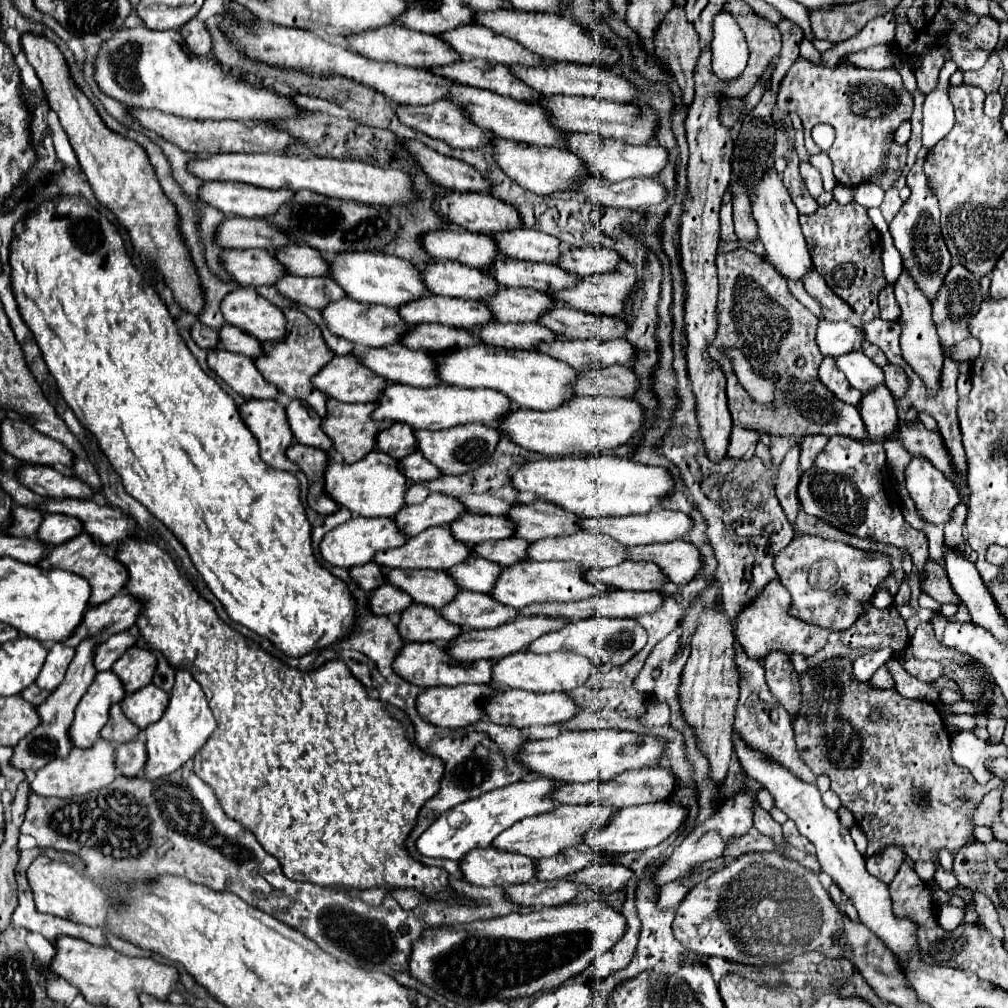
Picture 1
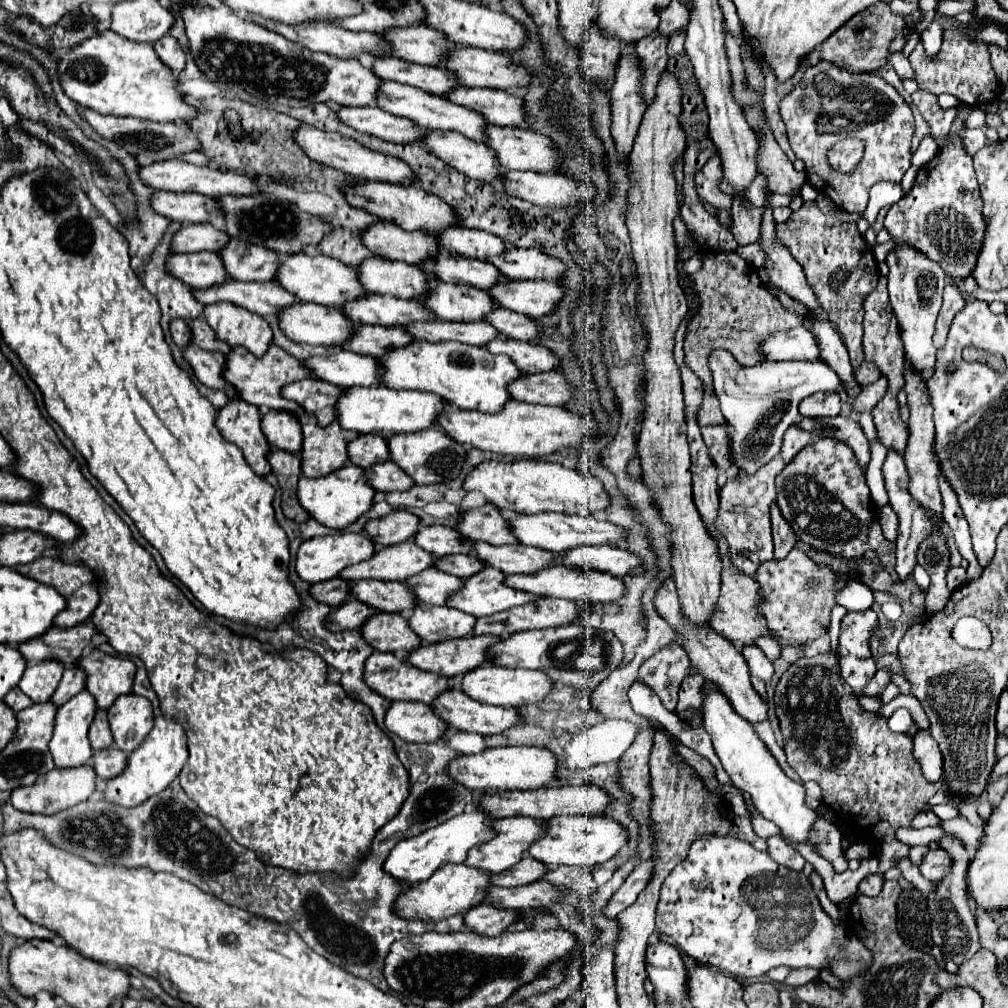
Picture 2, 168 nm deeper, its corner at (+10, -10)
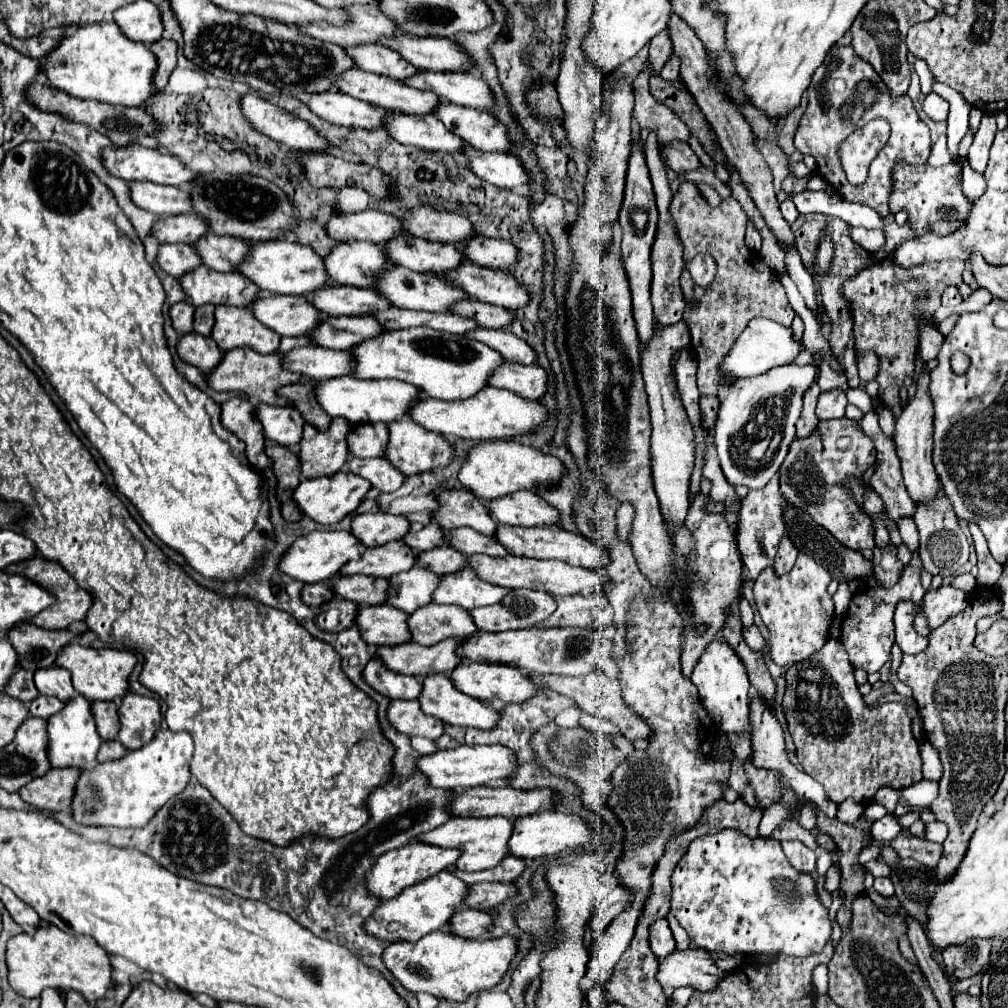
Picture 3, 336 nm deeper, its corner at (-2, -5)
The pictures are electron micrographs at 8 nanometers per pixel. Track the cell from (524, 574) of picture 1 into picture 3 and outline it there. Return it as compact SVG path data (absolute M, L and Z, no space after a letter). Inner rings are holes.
M465 567L441 579L441 585L437 587L437 593L435 593L435 603L475 609L483 605L501 603L509 591L511 589L483 581L471 567Z

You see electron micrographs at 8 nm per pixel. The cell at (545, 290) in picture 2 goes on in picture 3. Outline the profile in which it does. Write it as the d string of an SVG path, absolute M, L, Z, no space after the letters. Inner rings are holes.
M475 263L463 265L461 269L447 275L451 281L457 281L469 297L507 307L507 309L521 309L529 305L529 287L517 281L507 271L495 271L489 267L481 267Z

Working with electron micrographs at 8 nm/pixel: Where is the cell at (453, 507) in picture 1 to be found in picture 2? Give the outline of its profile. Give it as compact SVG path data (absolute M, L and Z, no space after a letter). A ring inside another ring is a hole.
M395 510L383 518L369 520L363 526L363 532L375 546L393 546L413 538L417 534L419 524L421 520L415 514L407 510Z

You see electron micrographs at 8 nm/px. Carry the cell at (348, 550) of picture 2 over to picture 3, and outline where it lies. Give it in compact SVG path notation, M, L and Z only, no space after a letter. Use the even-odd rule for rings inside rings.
M313 531L299 537L293 547L281 559L281 571L303 583L321 583L335 575L347 561L357 561L361 557L361 541L351 531Z

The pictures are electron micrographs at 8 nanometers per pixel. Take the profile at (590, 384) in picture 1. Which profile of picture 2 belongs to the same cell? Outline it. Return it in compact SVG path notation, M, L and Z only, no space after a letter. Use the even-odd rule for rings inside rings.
M549 370L541 374L523 374L507 386L513 400L527 404L563 406L571 398L571 386L565 382L563 374Z

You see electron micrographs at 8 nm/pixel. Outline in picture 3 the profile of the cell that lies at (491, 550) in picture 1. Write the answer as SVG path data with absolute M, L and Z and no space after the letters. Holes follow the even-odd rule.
M441 547L441 549L431 549L421 553L421 557L417 559L417 565L433 571L433 573L441 573L441 575L449 575L455 573L463 567L467 567L467 555L451 549L451 547Z

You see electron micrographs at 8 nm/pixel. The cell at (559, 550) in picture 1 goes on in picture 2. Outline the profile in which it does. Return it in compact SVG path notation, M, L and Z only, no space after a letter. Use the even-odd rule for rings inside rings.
M473 542L473 550L477 558L503 574L535 574L543 568L551 568L555 562L553 552L525 544L493 546L487 542Z

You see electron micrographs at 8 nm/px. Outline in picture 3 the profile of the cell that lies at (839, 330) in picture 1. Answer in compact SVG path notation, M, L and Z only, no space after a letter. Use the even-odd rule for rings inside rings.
M753 319L747 325L747 329L739 335L739 339L735 341L729 357L725 357L725 361L721 363L721 371L725 375L733 375L733 377L761 375L761 373L765 373L773 367L793 363L803 351L805 351L805 347L803 347L801 341L797 341L793 337L791 327L785 327L785 325L769 321L769 319Z

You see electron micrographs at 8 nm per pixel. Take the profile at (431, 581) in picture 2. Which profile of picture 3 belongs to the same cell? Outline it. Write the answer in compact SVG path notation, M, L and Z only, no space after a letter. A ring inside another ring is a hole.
M413 567L411 571L397 573L397 577L389 581L387 603L405 613L413 613L415 609L433 603L433 591L439 587L441 575L423 567Z

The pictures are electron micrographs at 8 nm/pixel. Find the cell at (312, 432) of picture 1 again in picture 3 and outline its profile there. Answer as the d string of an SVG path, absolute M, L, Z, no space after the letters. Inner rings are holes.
M259 403L257 417L263 423L265 437L285 447L295 447L301 441L305 419L295 407L273 407Z

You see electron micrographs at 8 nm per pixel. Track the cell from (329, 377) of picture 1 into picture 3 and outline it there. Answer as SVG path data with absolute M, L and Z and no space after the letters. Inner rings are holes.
M307 381L307 383L293 383L293 385L285 385L281 389L277 389L277 393L281 397L287 397L295 403L295 407L301 411L301 415L305 415L305 421L315 425L317 429L329 429L331 425L331 417L323 411L323 407L319 405L317 397L315 397L315 381Z

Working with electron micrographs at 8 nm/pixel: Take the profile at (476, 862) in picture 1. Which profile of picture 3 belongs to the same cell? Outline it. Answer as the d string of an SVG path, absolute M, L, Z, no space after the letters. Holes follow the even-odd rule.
M447 869L429 877L429 881L421 881L403 889L393 901L383 901L375 913L365 921L365 931L387 941L417 941L419 937L445 929L455 911L463 905L467 897L467 885Z

